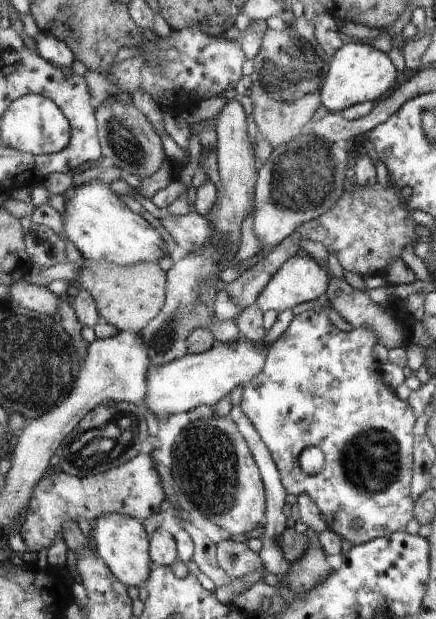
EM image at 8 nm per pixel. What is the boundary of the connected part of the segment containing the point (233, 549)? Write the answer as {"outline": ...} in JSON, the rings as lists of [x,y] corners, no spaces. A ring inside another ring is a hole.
{"outline":[[[231,538],[223,539],[216,547],[217,563],[231,578],[261,572],[263,563],[259,554],[253,552],[245,542],[237,542]]]}

